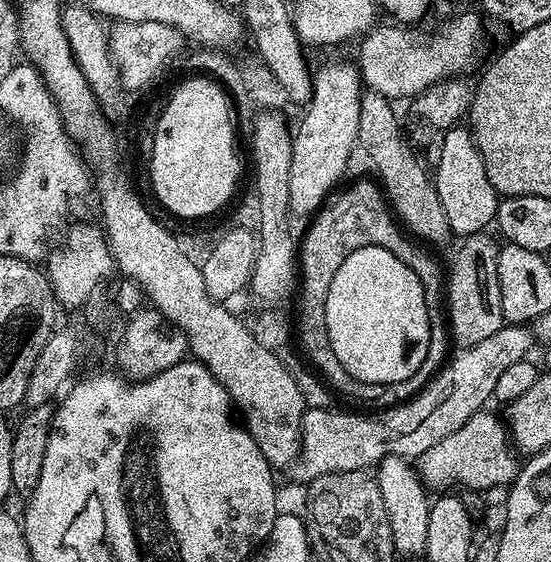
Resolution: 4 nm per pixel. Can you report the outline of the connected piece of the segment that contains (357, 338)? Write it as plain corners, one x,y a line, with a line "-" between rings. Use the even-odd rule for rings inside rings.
383,246
356,248
340,264
340,272
328,288
324,316
336,360
358,382
388,387
409,382
428,356
430,325
420,276

